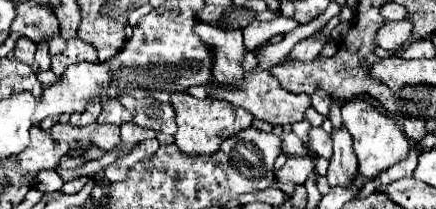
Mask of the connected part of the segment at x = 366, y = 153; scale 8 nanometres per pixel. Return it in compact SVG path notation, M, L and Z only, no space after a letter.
M369 100L345 102L341 112L343 112L343 126L349 130L349 134L353 138L353 150L359 160L359 166L357 166L359 174L373 178L373 176L381 174L383 170L387 170L389 166L405 160L411 154L409 138L401 132L401 128L389 116L375 110Z

